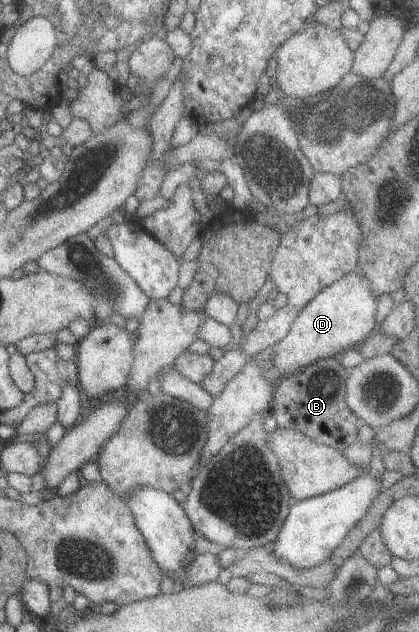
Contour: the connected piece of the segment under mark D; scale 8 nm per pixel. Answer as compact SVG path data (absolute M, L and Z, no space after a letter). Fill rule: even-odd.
M348 272L339 280L320 290L297 313L289 330L272 349L272 369L280 377L288 376L317 359L337 358L346 350L360 345L366 336L376 330L374 319L377 299L370 293L366 278Z

